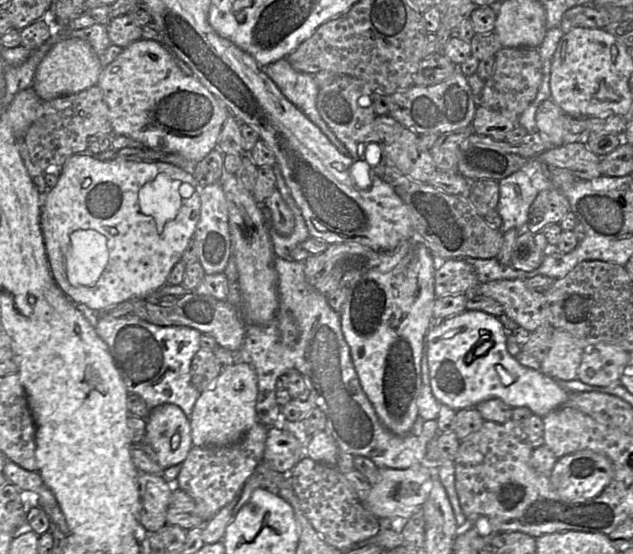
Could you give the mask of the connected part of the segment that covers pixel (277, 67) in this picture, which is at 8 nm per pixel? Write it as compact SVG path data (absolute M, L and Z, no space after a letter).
M282 58L263 68L282 94L320 128L340 153L349 156L348 149L318 112L316 102L320 87L314 75L295 70L287 58Z

